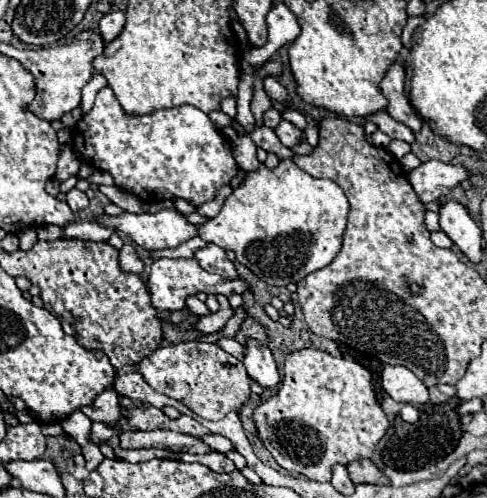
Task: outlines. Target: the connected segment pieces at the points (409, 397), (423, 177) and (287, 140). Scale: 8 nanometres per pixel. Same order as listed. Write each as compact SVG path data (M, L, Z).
M385 365L381 373L381 385L395 401L411 405L423 405L429 401L427 387L405 365Z
M441 161L421 163L417 169L407 175L413 191L423 203L439 201L441 195L447 195L457 183L469 179L467 171L457 165L447 165Z
M281 119L281 123L275 127L275 133L277 133L277 137L281 139L281 143L283 143L285 147L293 147L295 143L305 141L303 131L299 131L293 123L289 123L289 121L285 121L285 119Z

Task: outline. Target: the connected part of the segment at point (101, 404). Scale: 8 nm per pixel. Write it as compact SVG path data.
M107 389L103 391L101 395L95 397L95 401L87 407L81 407L81 411L91 419L91 421L101 421L101 423L115 423L121 413L123 413L123 407L119 405L119 395L113 391L113 389Z

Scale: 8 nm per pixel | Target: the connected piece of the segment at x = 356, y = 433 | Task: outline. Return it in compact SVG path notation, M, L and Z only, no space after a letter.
M295 349L285 357L283 381L275 395L271 395L265 403L261 403L253 421L259 431L259 439L267 447L267 451L275 457L275 461L293 473L301 473L313 481L329 481L331 467L335 463L351 463L363 457L371 457L375 445L389 429L389 421L381 405L377 403L371 373L353 359L333 357L327 351L319 349Z

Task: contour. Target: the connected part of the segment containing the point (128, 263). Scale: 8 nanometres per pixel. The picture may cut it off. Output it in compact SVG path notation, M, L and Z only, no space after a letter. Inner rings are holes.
M123 245L119 259L121 259L121 269L123 271L131 271L131 273L139 273L141 275L143 269L145 269L145 265L139 259L139 255L137 255L137 251L135 251L133 245Z

